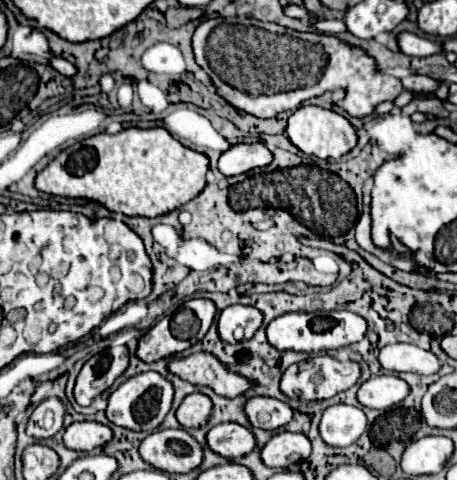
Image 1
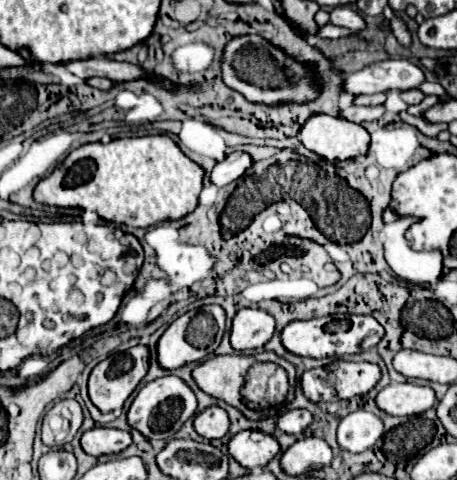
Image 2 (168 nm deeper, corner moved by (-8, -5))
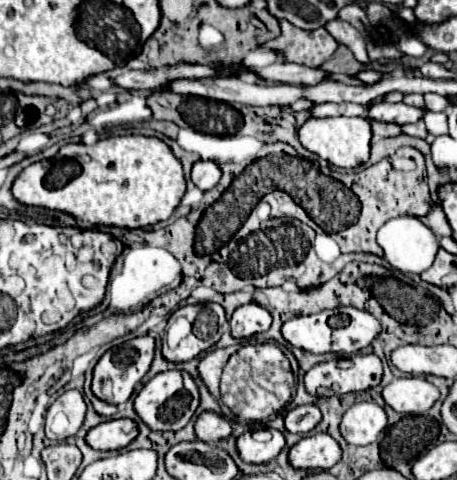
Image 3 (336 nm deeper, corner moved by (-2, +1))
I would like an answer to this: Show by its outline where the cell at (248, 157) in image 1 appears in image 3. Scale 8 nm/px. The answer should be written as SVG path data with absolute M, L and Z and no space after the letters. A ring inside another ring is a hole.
M198 161L192 167L192 181L202 191L208 191L208 189L216 187L220 177L222 177L222 169L214 161Z

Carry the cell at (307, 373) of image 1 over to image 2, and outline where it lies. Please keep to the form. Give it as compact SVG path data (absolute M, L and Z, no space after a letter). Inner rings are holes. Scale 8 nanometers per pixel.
M332 361L326 367L310 369L302 375L304 395L314 401L342 401L356 395L366 395L380 379L376 363L350 363Z

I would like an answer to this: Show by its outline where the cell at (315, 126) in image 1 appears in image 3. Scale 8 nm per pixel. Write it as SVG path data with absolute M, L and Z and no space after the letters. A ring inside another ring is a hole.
M310 117L298 129L298 137L300 137L300 143L308 151L320 155L322 159L326 159L338 167L346 167L346 169L358 167L360 163L366 163L368 155L370 155L372 133L370 133L370 125L368 125L366 117L324 117L324 119Z

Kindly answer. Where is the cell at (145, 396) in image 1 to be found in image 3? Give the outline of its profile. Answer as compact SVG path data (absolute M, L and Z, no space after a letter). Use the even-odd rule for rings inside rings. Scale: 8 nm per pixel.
M162 371L154 375L134 399L134 411L152 431L178 431L194 417L200 395L194 379L186 371Z

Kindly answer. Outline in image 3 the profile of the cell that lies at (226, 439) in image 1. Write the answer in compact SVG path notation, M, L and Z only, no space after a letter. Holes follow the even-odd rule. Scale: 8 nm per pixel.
M268 429L268 431L270 431L268 441L256 441L252 437L252 431L246 431L236 439L236 449L246 463L268 463L282 451L284 447L282 433L276 429Z

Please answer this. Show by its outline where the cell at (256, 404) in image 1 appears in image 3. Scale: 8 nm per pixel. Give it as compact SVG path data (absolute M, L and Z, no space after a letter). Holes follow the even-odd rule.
M300 405L294 407L286 413L284 417L284 425L290 433L310 433L318 423L320 423L322 415L320 409L316 405Z

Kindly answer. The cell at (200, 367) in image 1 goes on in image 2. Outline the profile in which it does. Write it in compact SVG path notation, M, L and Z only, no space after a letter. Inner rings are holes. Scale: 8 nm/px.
M262 351L262 353L258 353L258 355L218 355L218 357L214 357L214 359L208 359L208 361L200 363L200 365L192 371L192 377L194 377L194 381L198 383L198 387L200 387L204 393L208 393L208 395L212 395L212 397L216 397L216 399L226 401L228 405L236 407L240 413L244 413L244 415L250 417L250 419L260 419L260 417L264 415L262 411L248 411L248 407L244 407L244 403L240 403L240 387L242 387L242 383L244 383L244 371L248 371L248 367L250 367L252 363L256 363L256 361L274 361L274 363L280 363L280 367L284 367L284 369L288 371L290 383L296 385L296 367L294 367L290 361L278 357L278 355L272 353L272 351Z

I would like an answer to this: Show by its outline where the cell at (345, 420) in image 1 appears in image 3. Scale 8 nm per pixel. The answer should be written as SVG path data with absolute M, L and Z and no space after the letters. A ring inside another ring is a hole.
M360 401L352 405L340 423L340 433L350 445L370 445L386 427L386 413L380 405Z

